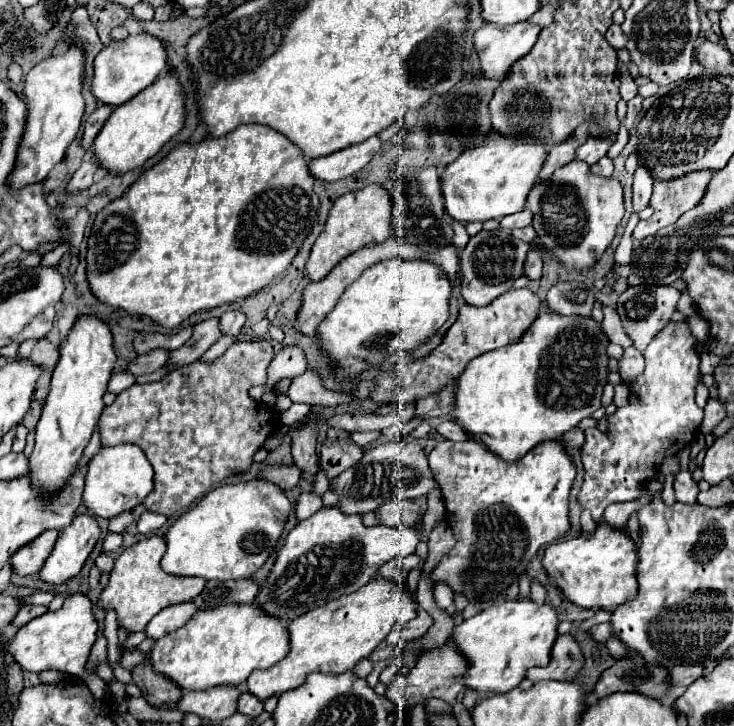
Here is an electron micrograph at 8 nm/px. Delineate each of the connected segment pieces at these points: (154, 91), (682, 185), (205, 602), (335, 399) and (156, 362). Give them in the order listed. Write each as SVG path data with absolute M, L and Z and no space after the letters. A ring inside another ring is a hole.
M164 72L152 86L148 86L148 90L142 90L124 106L112 110L110 118L106 120L104 128L100 130L92 144L94 162L98 164L98 168L106 170L112 176L130 172L142 166L152 156L156 156L162 150L162 146L182 130L182 126L184 126L182 88L172 72Z
M702 170L672 182L654 182L654 194L650 200L654 214L648 220L640 220L632 236L636 240L644 240L646 236L656 234L660 228L674 224L686 210L700 202L712 174L714 172Z
M248 580L240 582L206 582L206 588L194 598L198 610L210 610L224 604L250 604L258 594L258 584Z
M306 370L302 376L292 380L288 396L292 402L306 402L310 406L336 407L340 404L350 404L354 400L349 393L342 392L341 395L336 395L334 391L326 390L322 386L320 376L312 370Z
M152 350L148 354L136 356L136 360L126 366L126 372L140 376L140 374L148 374L164 368L166 362L168 362L168 350Z

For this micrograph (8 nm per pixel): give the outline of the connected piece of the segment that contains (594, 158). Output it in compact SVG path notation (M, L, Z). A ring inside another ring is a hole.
M588 138L588 140L576 150L576 158L578 158L578 160L584 160L584 162L588 162L588 164L596 164L602 156L606 156L610 144L612 144L610 138Z

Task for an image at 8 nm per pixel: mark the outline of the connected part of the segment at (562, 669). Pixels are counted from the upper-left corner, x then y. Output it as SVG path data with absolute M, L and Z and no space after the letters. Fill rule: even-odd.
M562 634L554 642L550 664L546 668L530 668L526 672L526 678L530 678L534 684L542 680L568 682L578 676L582 666L584 666L584 656L580 652L580 646L570 634Z

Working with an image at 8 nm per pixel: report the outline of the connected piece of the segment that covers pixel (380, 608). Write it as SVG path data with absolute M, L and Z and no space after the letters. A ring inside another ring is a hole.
M374 578L360 590L336 598L320 608L310 610L302 618L294 618L288 624L290 652L278 664L268 670L256 670L248 676L248 692L260 700L280 696L292 688L298 688L310 672L344 674L352 670L362 658L368 658L374 648L386 640L396 624L406 624L416 616L416 604L410 592L402 592L394 582Z

